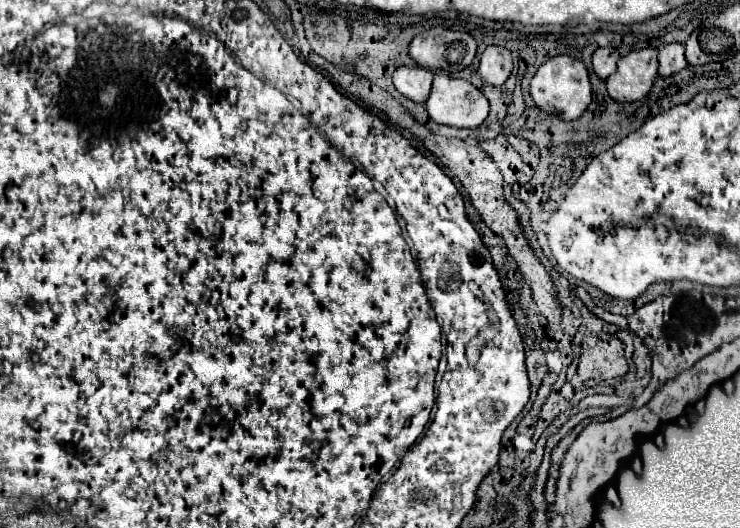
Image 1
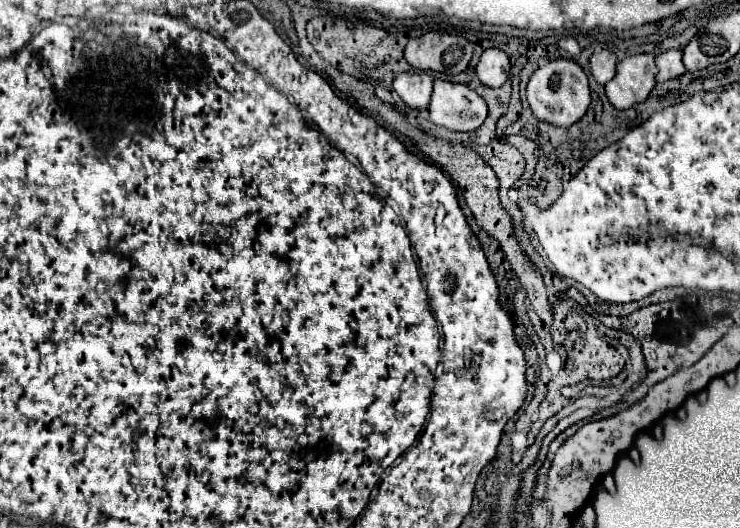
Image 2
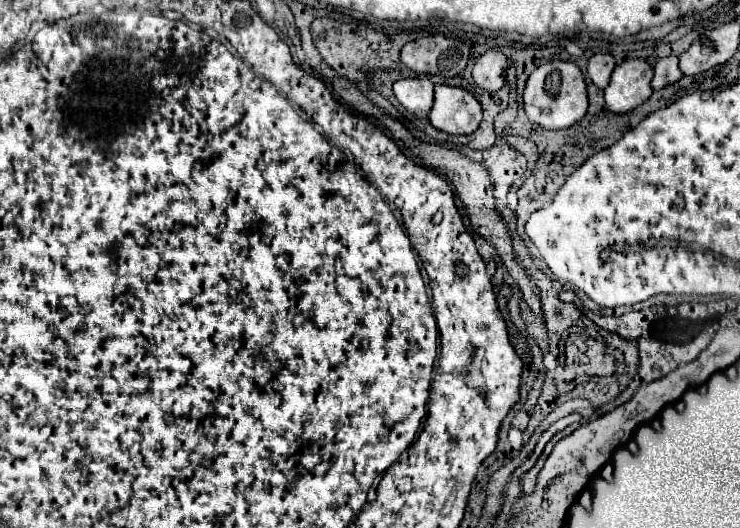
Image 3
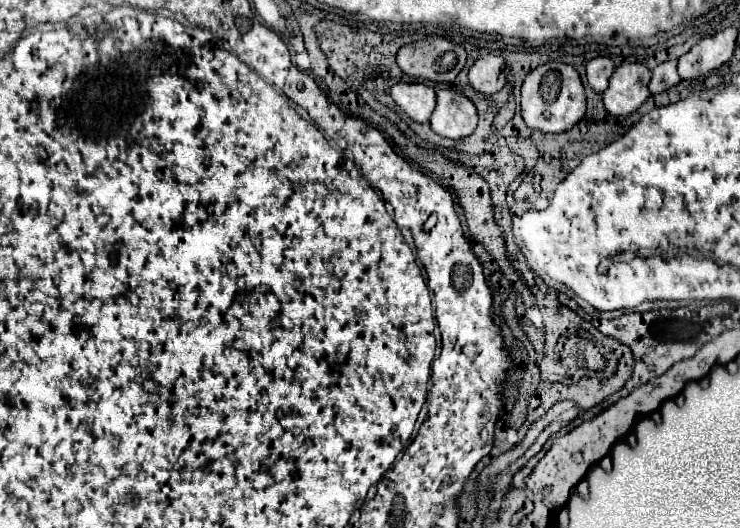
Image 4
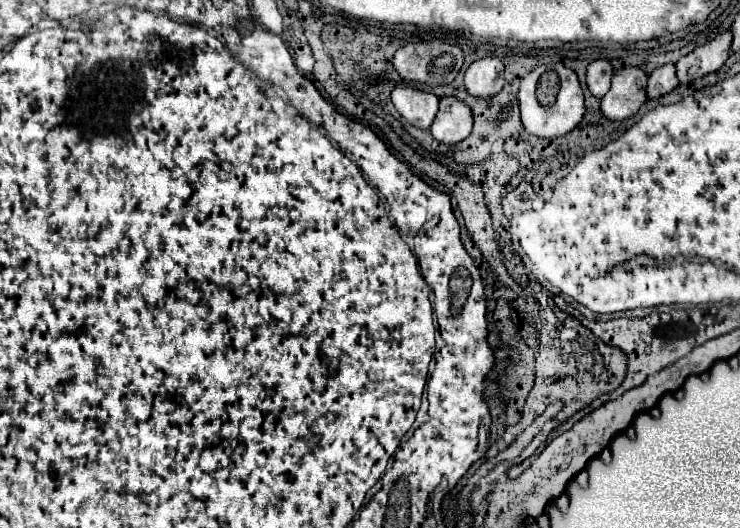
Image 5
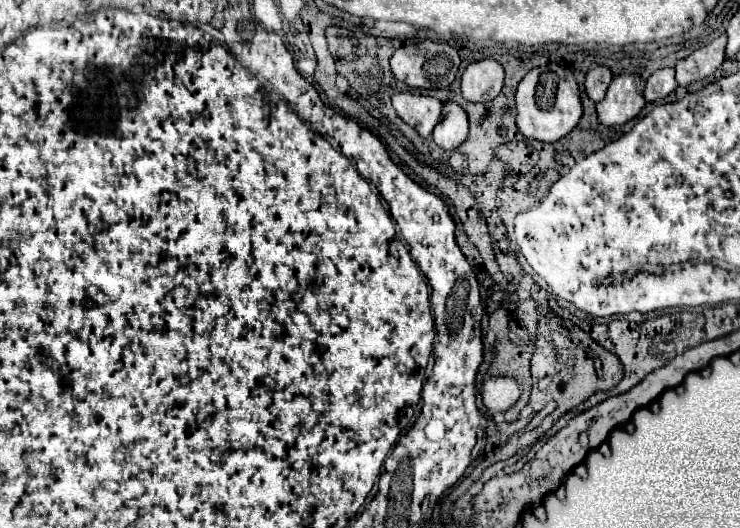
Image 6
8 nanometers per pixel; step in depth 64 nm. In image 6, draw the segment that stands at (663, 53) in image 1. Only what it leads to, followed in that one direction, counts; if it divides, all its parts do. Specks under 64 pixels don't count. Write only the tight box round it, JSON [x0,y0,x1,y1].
[644,68,678,102]

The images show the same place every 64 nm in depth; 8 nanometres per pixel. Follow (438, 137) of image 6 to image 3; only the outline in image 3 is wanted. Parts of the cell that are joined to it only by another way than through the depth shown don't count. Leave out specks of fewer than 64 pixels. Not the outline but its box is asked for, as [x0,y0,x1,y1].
[428,84,482,136]

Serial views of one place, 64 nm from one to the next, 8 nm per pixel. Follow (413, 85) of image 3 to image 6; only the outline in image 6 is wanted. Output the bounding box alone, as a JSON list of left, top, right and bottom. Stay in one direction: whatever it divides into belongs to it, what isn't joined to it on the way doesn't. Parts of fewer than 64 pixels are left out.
[392,92,442,138]

